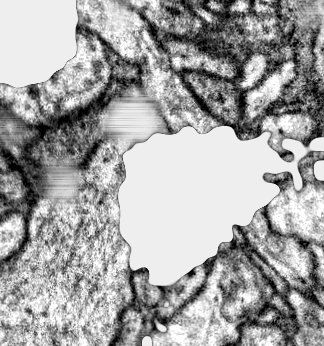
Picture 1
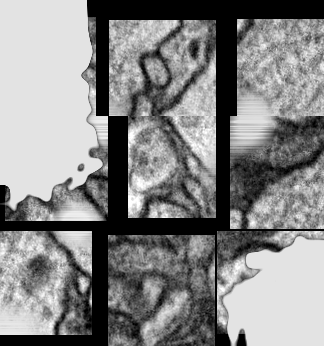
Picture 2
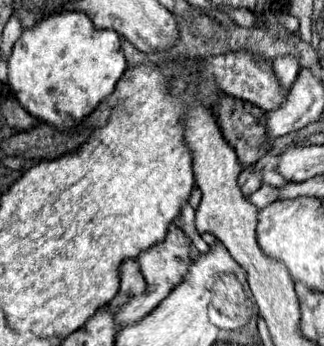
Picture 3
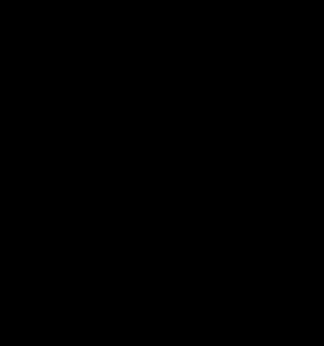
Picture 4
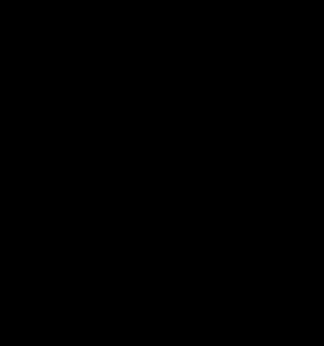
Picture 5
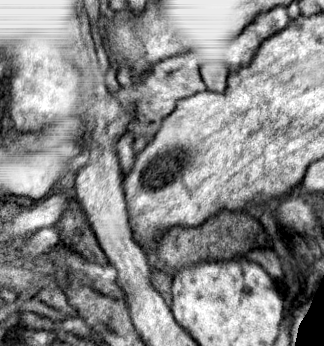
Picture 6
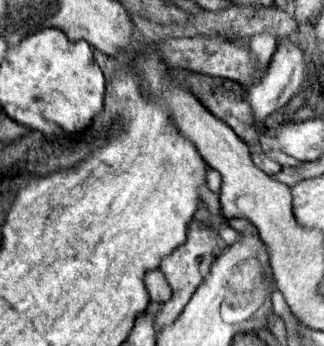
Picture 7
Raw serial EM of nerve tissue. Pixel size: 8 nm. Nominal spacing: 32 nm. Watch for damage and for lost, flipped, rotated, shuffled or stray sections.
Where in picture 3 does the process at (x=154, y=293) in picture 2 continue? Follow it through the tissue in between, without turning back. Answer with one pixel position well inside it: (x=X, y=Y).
(x=287, y=69)

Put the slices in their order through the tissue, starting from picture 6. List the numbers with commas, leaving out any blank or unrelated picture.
6, 1, 2, 7, 3

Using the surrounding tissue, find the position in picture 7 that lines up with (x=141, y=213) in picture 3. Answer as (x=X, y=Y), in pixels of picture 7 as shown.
(x=157, y=223)

